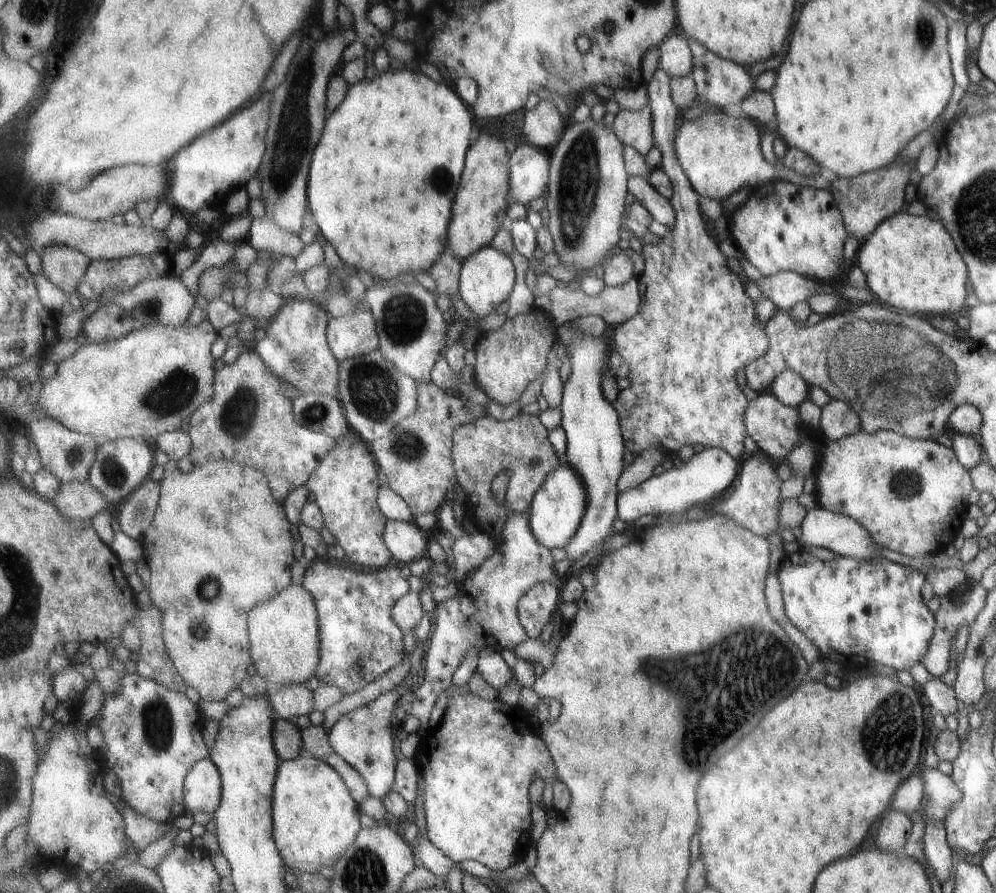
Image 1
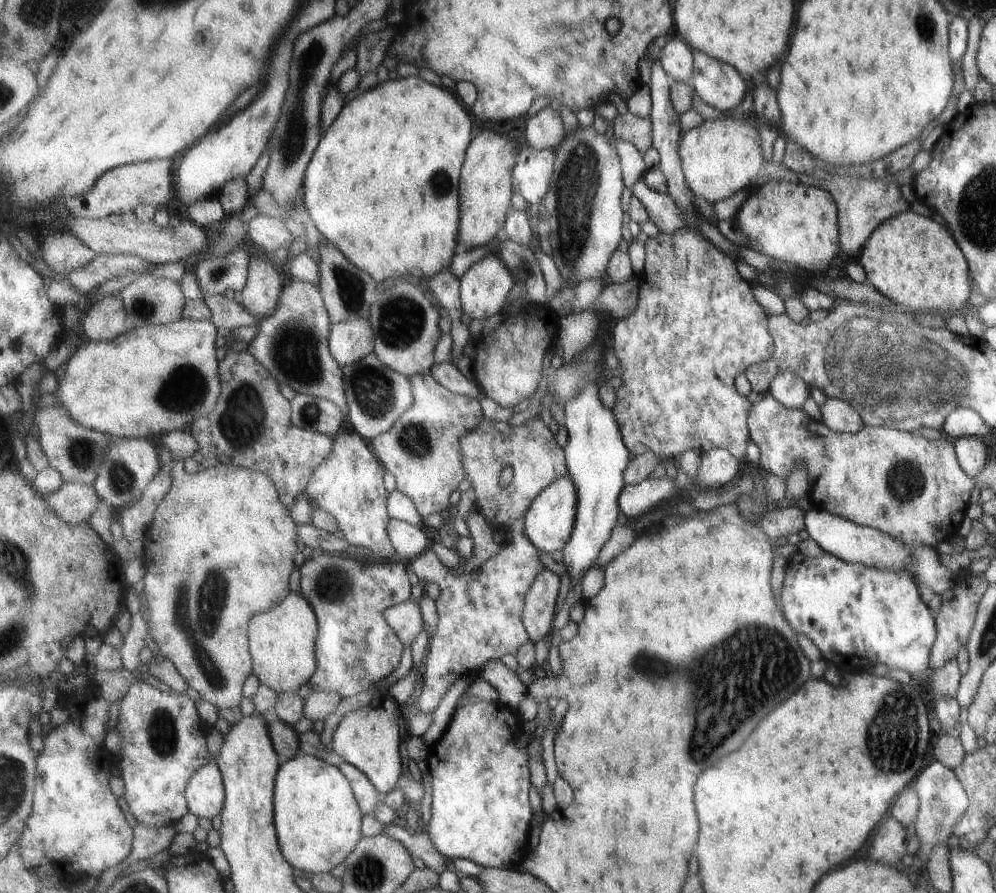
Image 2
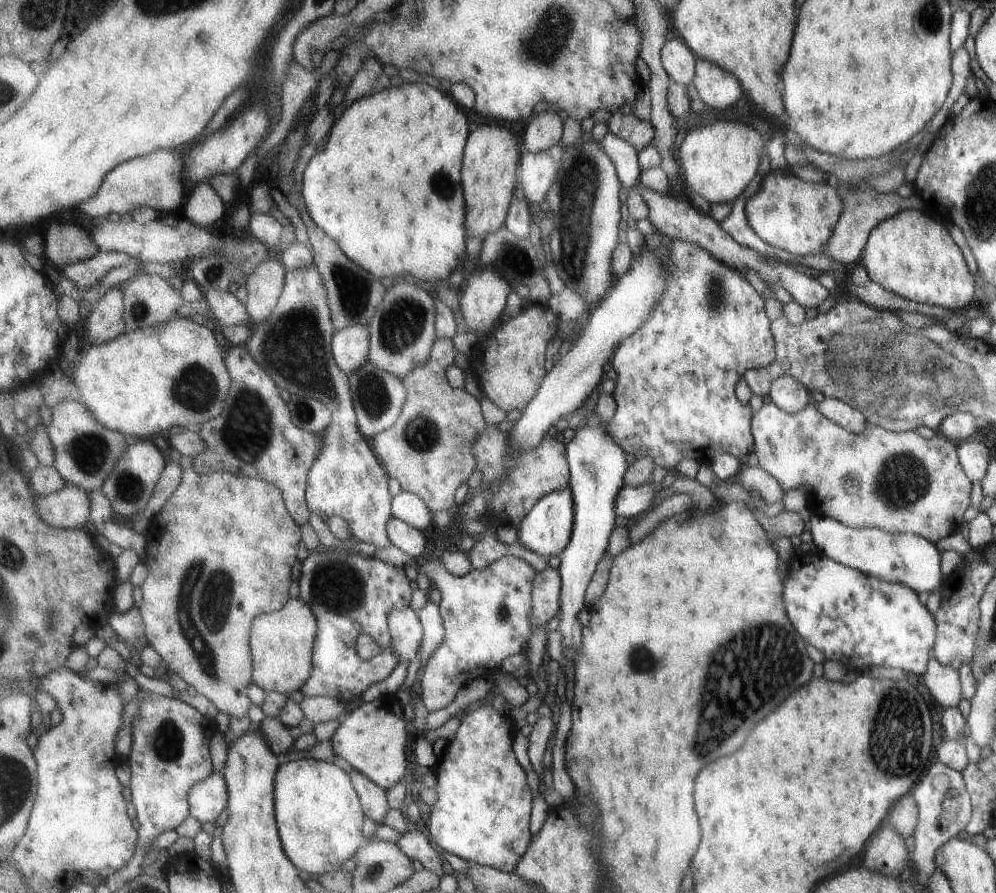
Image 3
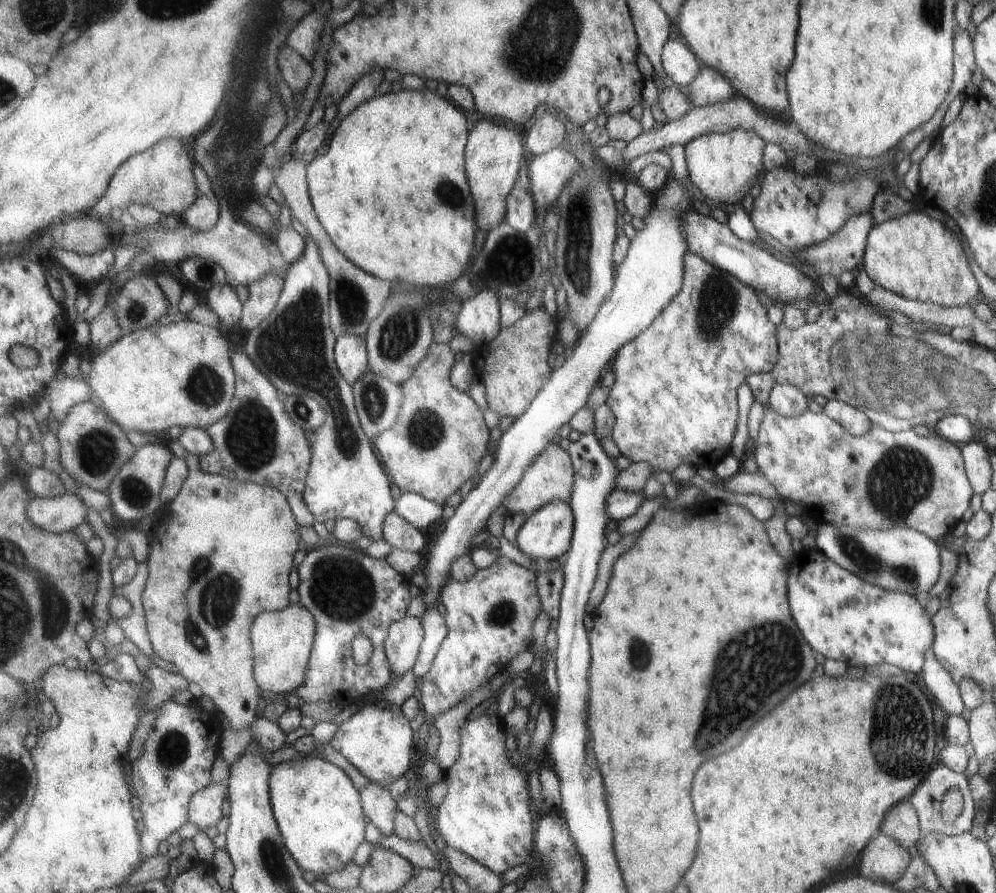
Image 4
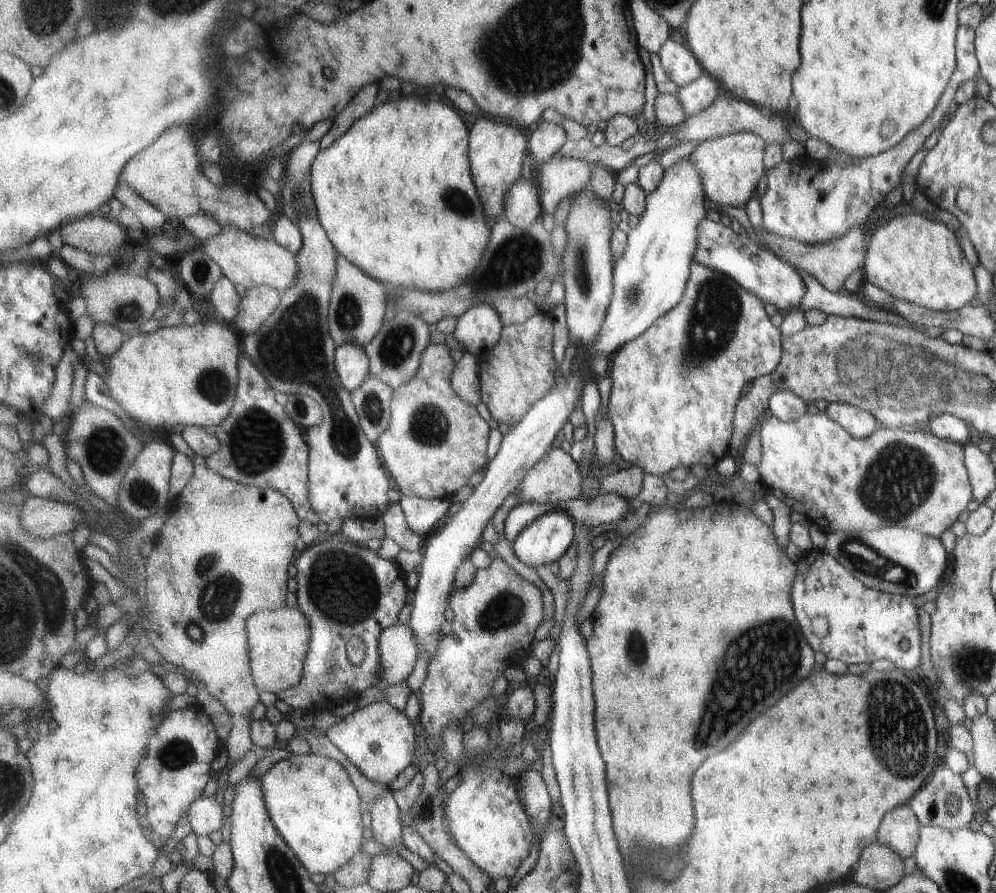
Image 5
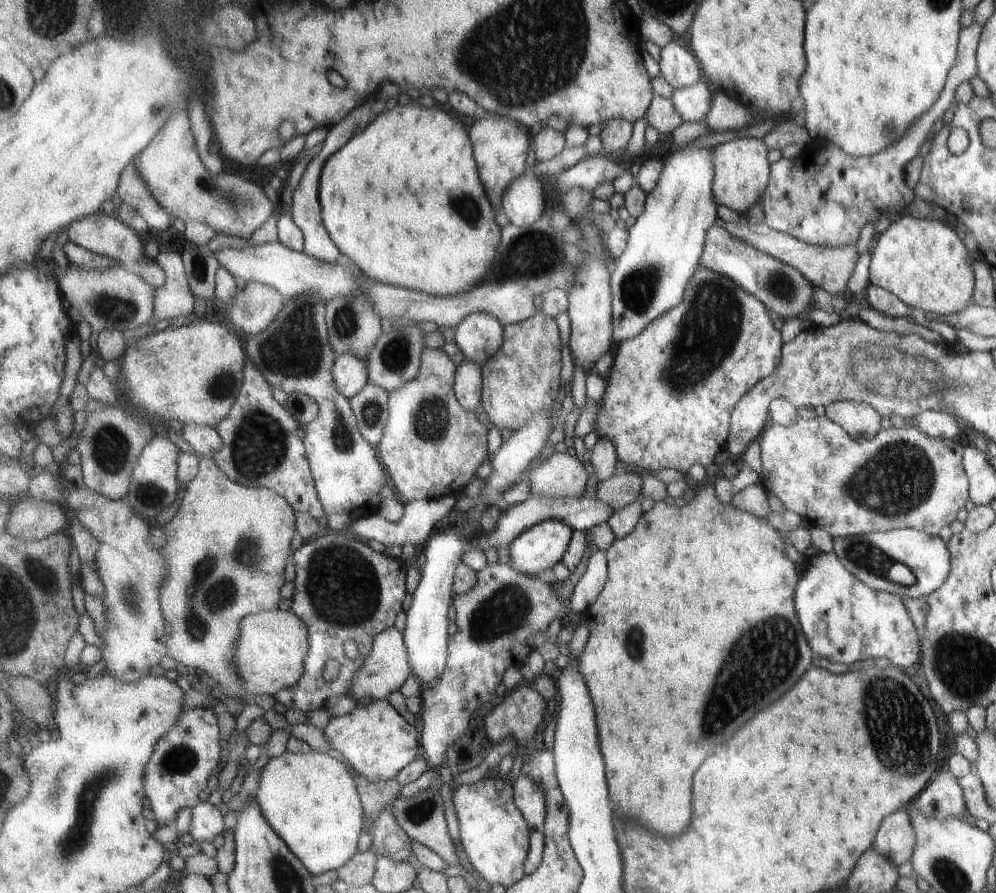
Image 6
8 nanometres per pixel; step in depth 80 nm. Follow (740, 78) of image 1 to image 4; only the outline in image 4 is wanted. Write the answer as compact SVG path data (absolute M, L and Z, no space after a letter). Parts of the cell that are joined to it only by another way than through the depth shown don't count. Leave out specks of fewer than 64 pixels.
M703 64L699 77L690 86L688 98L693 106L705 107L727 102L737 94L733 84L719 70Z

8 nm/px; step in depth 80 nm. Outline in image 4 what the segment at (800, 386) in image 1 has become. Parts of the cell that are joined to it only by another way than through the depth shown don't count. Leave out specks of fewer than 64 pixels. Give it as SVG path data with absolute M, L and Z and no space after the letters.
M775 384L769 394L769 405L785 418L795 418L808 410L806 397L791 384Z

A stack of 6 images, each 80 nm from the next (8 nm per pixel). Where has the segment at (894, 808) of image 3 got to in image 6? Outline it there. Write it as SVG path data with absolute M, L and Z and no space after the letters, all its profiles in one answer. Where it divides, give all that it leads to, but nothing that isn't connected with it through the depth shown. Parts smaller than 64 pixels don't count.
M903 809L886 816L872 840L870 848L897 866L907 862L912 853L914 834Z

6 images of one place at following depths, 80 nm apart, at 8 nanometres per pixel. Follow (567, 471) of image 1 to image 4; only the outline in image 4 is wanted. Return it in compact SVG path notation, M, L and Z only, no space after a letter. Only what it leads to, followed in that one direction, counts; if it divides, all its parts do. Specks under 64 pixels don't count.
M551 501L533 513L521 528L517 548L530 559L545 564L549 560L562 561L572 548L576 515L571 504L565 501Z

